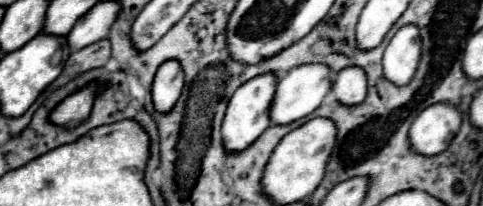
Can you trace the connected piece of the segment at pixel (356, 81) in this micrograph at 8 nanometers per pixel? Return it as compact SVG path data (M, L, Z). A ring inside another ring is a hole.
M358 66L340 70L332 78L332 96L344 106L356 106L366 98L366 72Z

